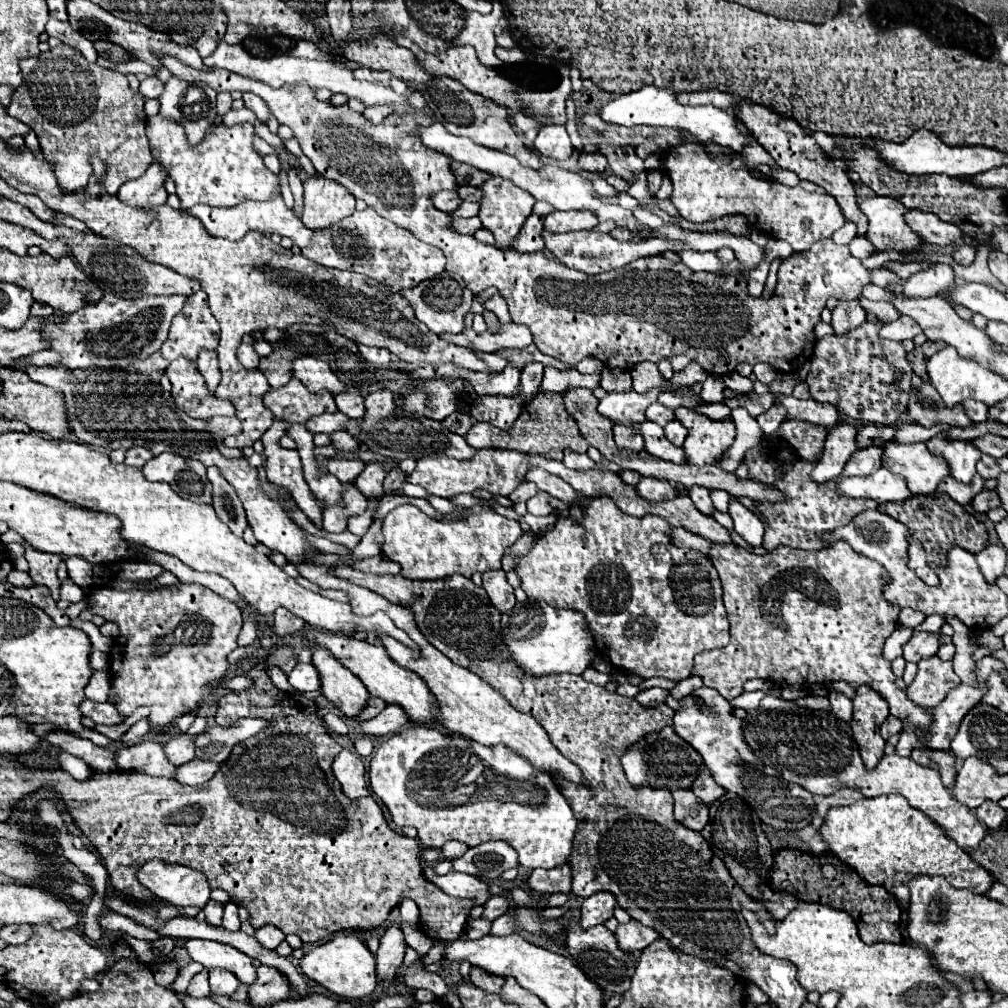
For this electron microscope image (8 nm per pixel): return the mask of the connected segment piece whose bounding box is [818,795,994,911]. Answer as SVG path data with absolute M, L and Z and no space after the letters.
M882 795L860 799L848 807L832 807L818 835L828 845L830 853L856 869L862 879L894 893L904 911L908 901L906 879L910 875L944 875L952 887L974 889L976 893L986 893L994 883L986 869L976 865L928 815L910 807L902 795Z

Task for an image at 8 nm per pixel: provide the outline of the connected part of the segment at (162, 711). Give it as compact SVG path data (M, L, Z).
M179 582L172 587L160 587L152 591L122 591L106 585L92 587L86 595L86 609L94 615L104 617L106 621L114 621L120 629L120 635L114 639L110 651L110 693L114 695L114 707L118 707L122 719L128 719L136 707L148 707L148 723L152 727L166 727L180 715L194 713L202 701L202 695L210 693L216 685L220 687L220 679L224 679L230 669L228 653L238 647L238 635L242 629L240 609L232 601L195 583Z

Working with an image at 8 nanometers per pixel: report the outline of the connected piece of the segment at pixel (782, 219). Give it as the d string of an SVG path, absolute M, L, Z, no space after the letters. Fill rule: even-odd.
M682 143L668 149L664 155L664 171L674 185L672 205L692 223L738 213L748 219L750 227L760 227L760 231L790 243L798 253L808 251L820 239L832 237L844 225L842 209L832 195L808 193L800 185L788 187L766 177L756 177L746 167L734 169L724 161L712 159L702 143Z

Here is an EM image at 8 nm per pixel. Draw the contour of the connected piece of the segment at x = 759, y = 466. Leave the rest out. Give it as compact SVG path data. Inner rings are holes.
M752 449L746 453L746 463L750 469L750 479L756 479L760 483L766 485L776 485L780 491L784 491L786 501L782 503L756 503L760 513L764 515L764 547L768 551L776 549L778 545L788 545L788 547L796 547L796 549L822 549L822 541L818 541L818 535L822 535L824 531L834 531L840 525L846 525L854 515L866 511L866 509L876 509L878 503L874 503L872 499L852 499L852 497L842 497L836 493L836 479L834 481L826 481L826 483L814 483L810 479L810 471L814 467L814 463L808 463L804 459L798 459L794 463L794 469L782 475L776 475L774 471L774 451L766 453L766 455L758 455L758 449Z

